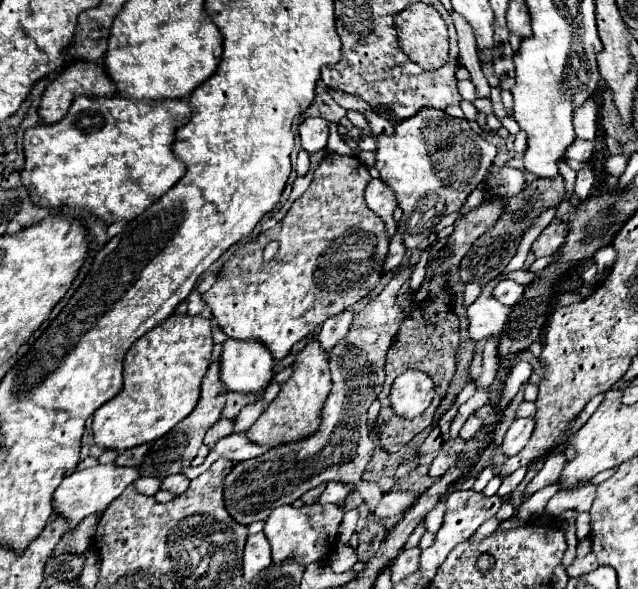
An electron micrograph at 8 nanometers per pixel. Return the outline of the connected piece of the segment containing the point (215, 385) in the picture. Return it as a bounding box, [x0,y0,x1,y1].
[140,344,226,478]

